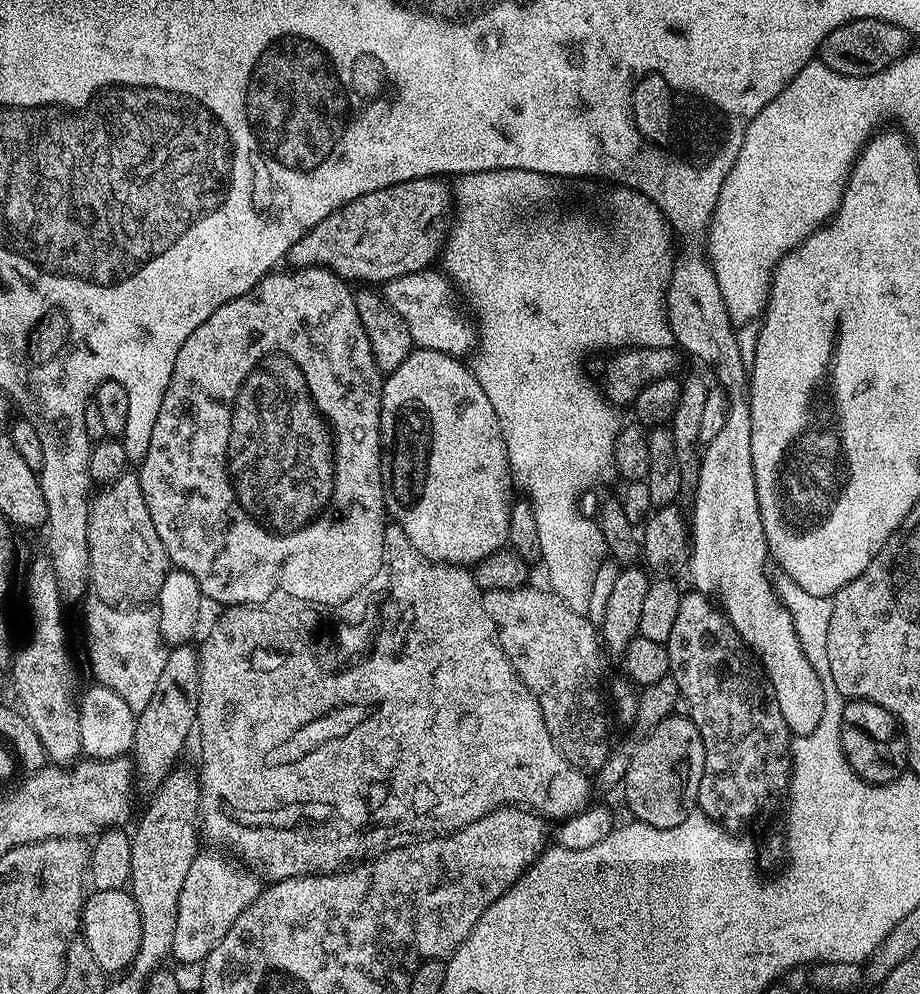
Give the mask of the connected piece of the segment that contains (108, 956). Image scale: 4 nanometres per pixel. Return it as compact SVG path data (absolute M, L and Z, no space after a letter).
M122 888L93 891L84 901L80 927L82 939L86 946L90 946L94 962L102 966L104 973L123 973L134 962L134 954L138 954L138 942L142 942L142 918L138 914L138 906L131 891Z

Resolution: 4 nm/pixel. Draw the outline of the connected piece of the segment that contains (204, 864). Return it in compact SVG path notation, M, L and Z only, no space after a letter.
M201 850L194 858L186 874L186 882L182 885L182 898L178 898L178 926L174 926L172 947L175 959L184 964L199 965L208 957L210 950L226 938L226 930L234 926L238 914L245 912L260 896L261 877L255 871L247 872L243 868L245 865L240 864L208 850Z

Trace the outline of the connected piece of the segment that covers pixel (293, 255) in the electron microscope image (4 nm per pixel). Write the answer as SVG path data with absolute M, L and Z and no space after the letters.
M423 176L374 190L374 194L362 194L362 198L354 198L354 202L334 210L330 218L322 218L318 226L302 234L302 238L290 246L287 263L290 262L292 268L328 268L345 282L364 280L360 282L368 286L383 286L394 278L431 269L435 265L432 263L435 260L437 263L443 253L454 223L454 192L444 183L443 179Z

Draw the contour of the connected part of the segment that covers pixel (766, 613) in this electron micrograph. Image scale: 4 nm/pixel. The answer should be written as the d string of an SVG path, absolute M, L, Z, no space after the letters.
M688 252L680 261L673 263L670 268L670 275L668 278L668 290L666 293L666 311L668 314L668 325L672 331L673 341L677 345L681 344L686 351L692 356L697 356L704 364L709 364L712 367L712 372L716 375L715 382L721 389L723 389L725 398L728 400L728 413L726 414L726 422L724 423L722 430L719 431L718 436L706 444L703 449L700 458L700 473L698 474L698 482L694 489L694 495L696 495L696 501L692 504L692 512L690 511L690 535L692 537L692 559L690 561L690 573L692 572L692 584L691 587L695 591L700 592L702 595L711 598L718 605L721 612L728 617L728 621L734 626L734 630L738 635L744 639L744 643L748 645L749 652L756 657L761 668L764 669L764 675L768 677L768 681L772 683L772 689L774 694L778 698L778 710L782 710L782 718L786 718L786 726L791 730L793 737L805 736L810 734L814 730L818 730L818 726L822 722L824 717L824 702L826 699L826 684L818 678L818 674L814 670L814 666L810 666L810 658L806 658L806 654L802 646L800 645L800 638L796 633L796 626L794 624L794 618L790 616L790 610L786 610L786 606L780 600L780 595L772 588L772 582L769 573L764 573L764 567L770 564L770 557L768 554L768 539L764 533L764 527L762 526L762 514L760 513L760 506L758 504L758 490L756 489L756 482L754 480L754 458L751 454L751 434L752 434L752 414L751 414L751 395L750 395L750 364L746 359L746 352L740 349L740 340L736 337L738 332L737 325L733 324L730 314L726 310L726 302L722 298L722 290L718 288L718 278L711 263L700 252Z

